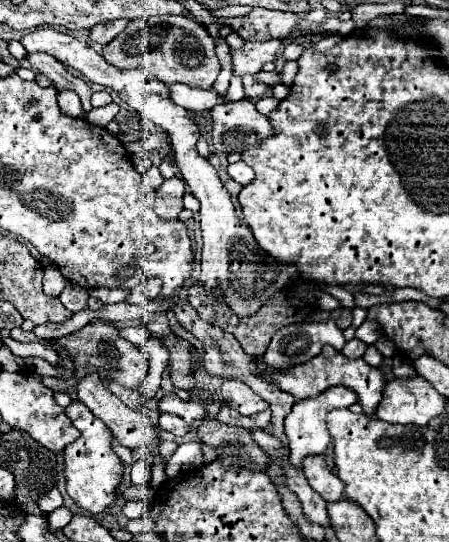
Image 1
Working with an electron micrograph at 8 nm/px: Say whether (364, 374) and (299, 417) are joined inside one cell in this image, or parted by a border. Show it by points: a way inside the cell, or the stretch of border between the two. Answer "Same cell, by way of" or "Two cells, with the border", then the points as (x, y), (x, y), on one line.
Two cells, with the border (296, 400), (317, 397), (317, 395), (320, 395), (327, 389), (345, 386), (357, 393), (358, 401)

